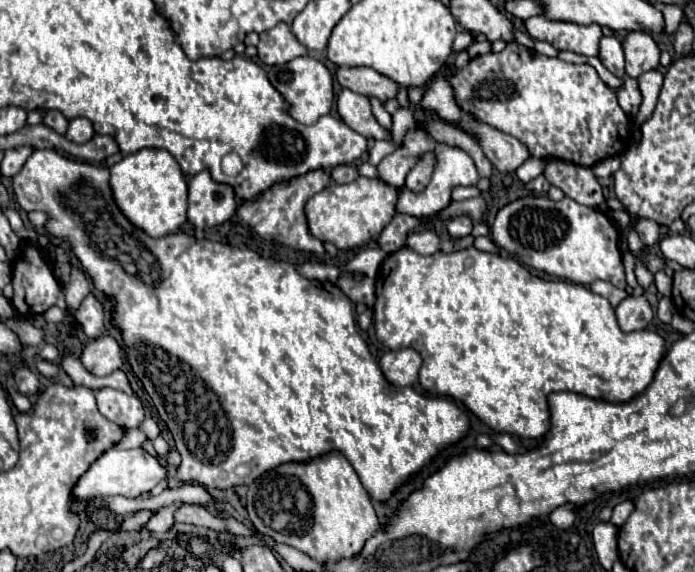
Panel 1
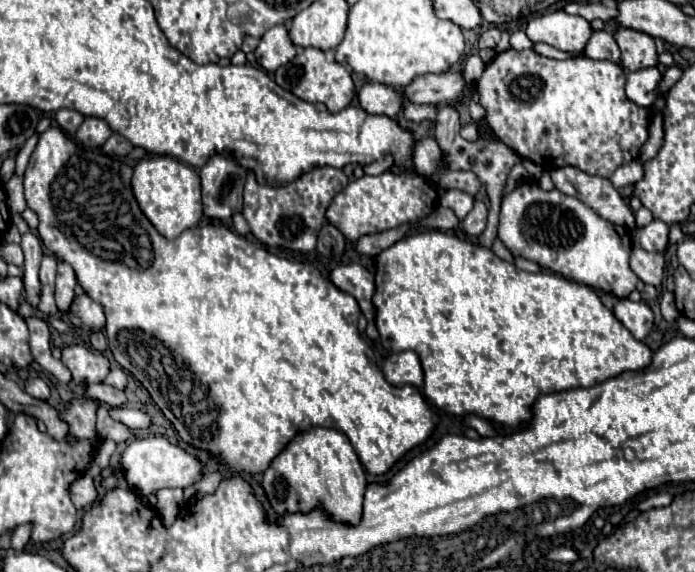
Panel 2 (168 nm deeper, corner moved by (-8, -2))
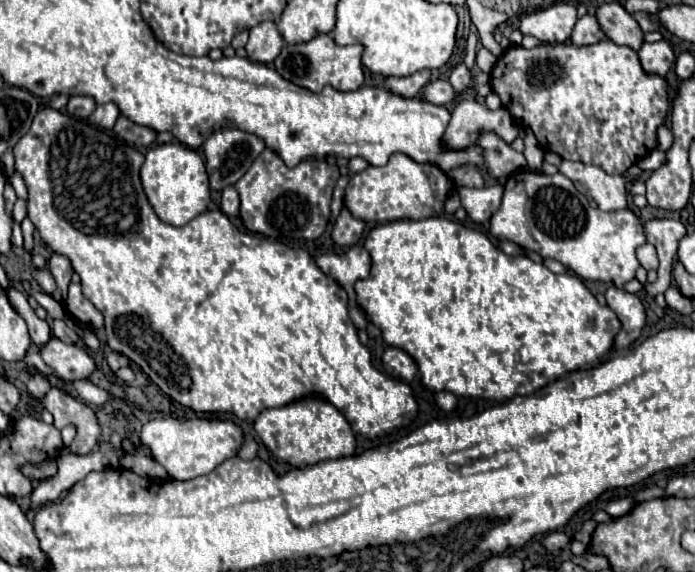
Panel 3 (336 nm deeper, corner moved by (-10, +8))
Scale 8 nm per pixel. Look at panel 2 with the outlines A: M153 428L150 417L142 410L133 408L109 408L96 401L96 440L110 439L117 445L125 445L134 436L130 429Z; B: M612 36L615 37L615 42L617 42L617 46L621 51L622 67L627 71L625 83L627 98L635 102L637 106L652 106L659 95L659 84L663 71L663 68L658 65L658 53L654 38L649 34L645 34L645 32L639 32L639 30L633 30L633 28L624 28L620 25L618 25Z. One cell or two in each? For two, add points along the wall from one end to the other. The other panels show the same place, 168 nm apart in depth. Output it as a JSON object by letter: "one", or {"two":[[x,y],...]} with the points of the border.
{"A":{"two":[[109,408],[108,413],[114,419],[130,428]]},"B":{"two":[[658,66],[649,65],[627,72]]}}

